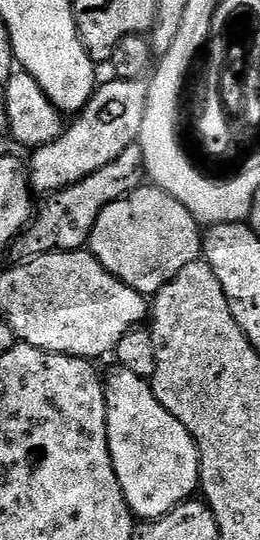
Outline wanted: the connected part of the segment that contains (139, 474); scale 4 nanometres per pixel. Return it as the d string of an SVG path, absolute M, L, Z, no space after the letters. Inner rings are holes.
M118 367L112 369L111 374L106 374L103 394L107 404L107 446L113 459L113 471L132 514L143 521L153 521L196 496L200 488L199 448L179 420L157 403L157 395L151 390L148 378Z

